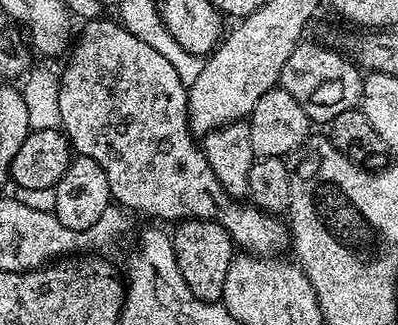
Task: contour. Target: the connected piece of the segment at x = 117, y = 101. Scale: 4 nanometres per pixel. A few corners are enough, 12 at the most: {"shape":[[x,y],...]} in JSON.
{"shape":[[91,18],[60,129],[112,201],[212,218],[280,255],[286,223],[223,192],[175,67]]}

